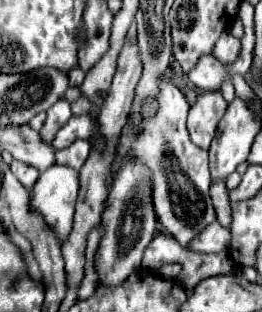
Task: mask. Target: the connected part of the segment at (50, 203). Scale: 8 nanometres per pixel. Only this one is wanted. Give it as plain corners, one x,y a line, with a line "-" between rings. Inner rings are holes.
54,164
48,170
44,170
40,174
38,182
34,184
34,188
30,190
34,194
34,208
44,214
44,220
50,226
56,228
60,240
70,232
78,190
80,190
80,174
78,174
78,170
74,170
70,166
60,166
60,164

